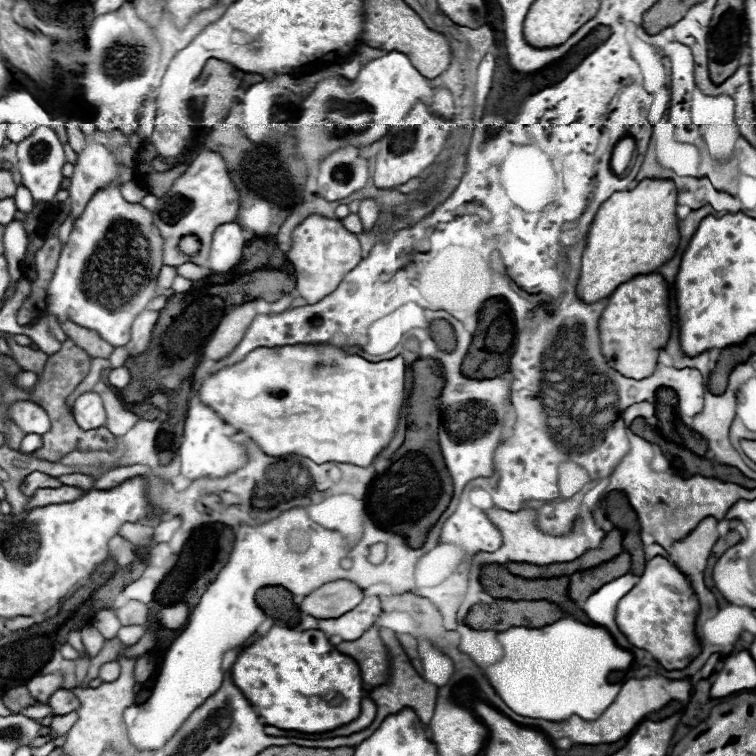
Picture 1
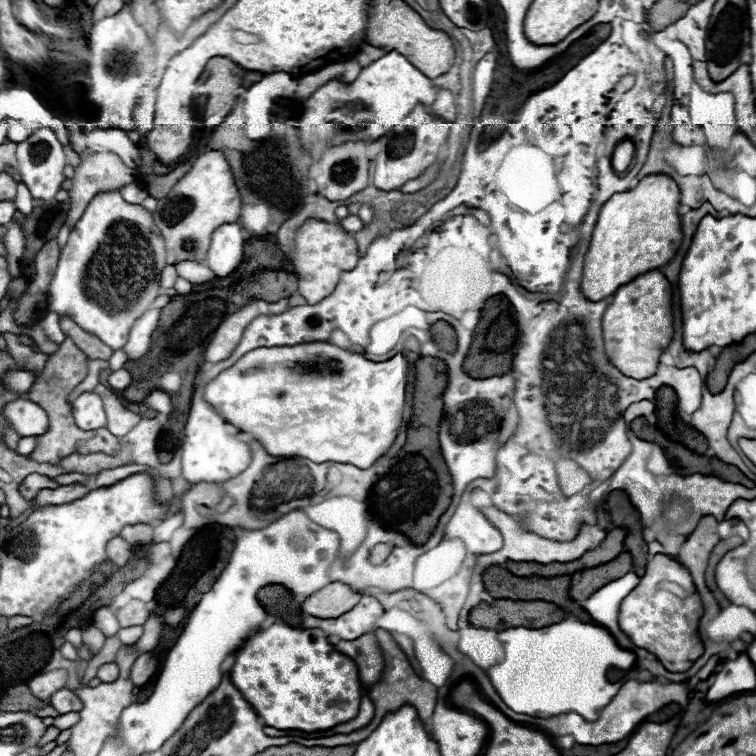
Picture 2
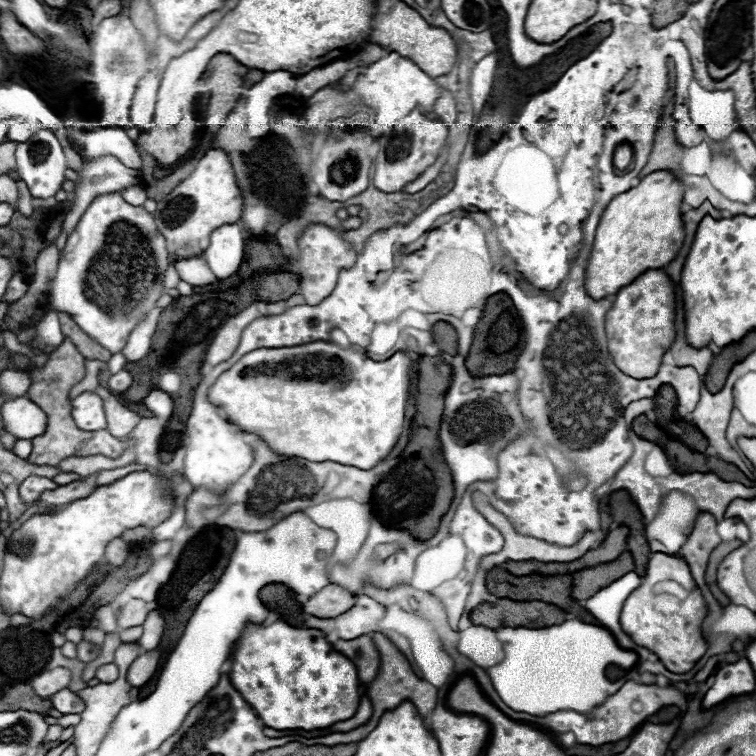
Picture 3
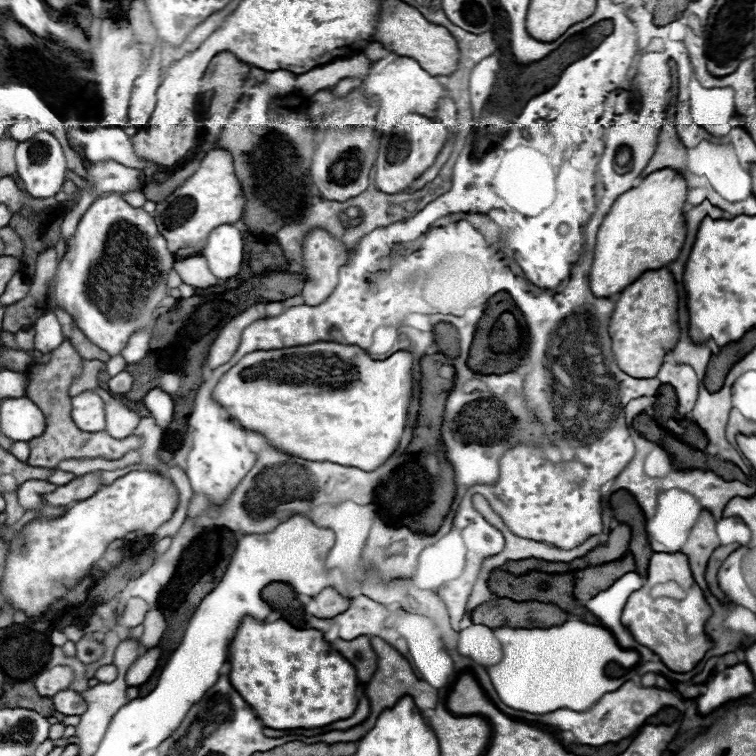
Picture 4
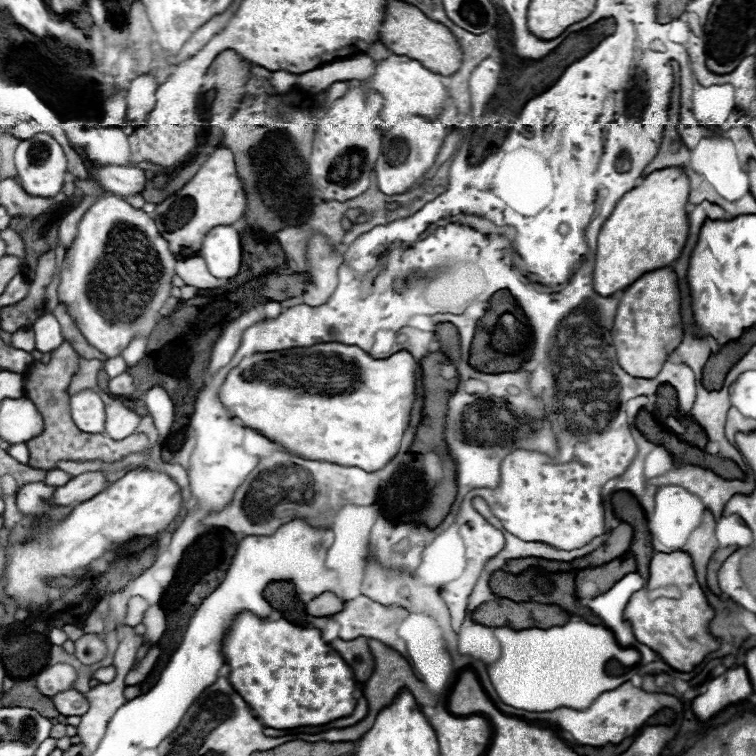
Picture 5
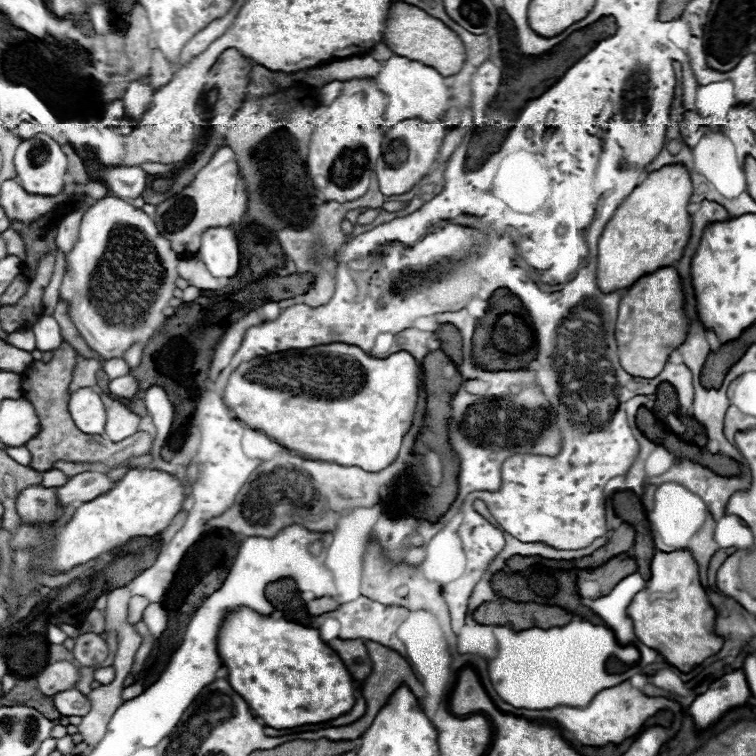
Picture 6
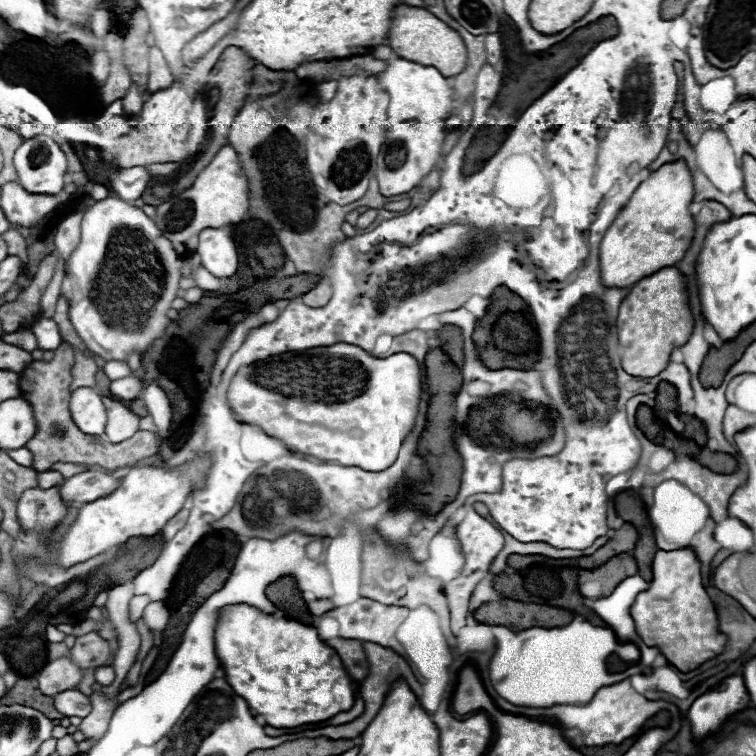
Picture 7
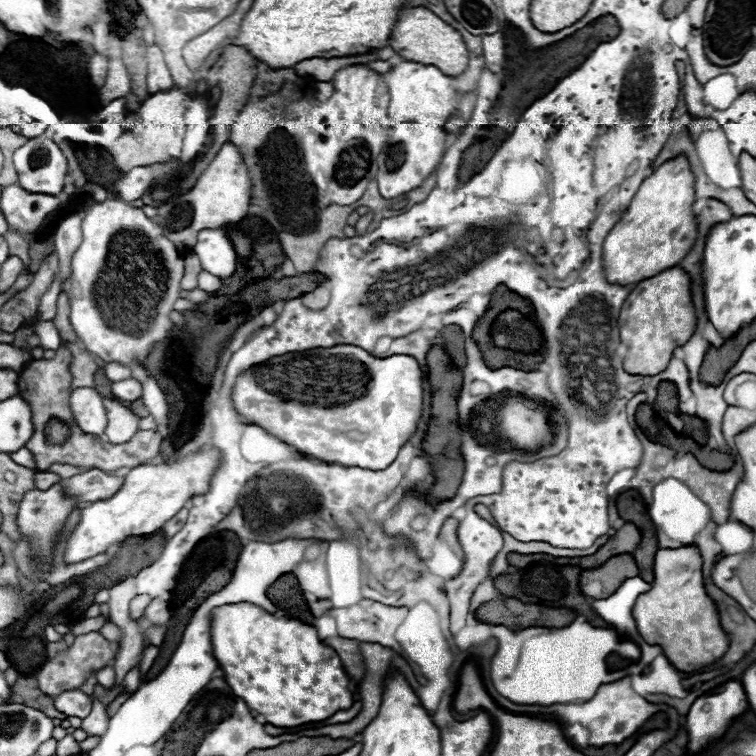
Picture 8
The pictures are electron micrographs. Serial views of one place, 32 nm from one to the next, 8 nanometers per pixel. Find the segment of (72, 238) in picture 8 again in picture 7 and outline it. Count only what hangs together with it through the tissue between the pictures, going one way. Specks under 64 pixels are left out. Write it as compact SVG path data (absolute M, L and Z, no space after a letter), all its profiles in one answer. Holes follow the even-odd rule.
M74 212L74 214L66 216L58 224L58 232L56 232L54 242L56 242L56 252L64 258L64 262L68 262L68 256L72 254L72 250L80 242L80 222L82 222L82 214L84 212Z

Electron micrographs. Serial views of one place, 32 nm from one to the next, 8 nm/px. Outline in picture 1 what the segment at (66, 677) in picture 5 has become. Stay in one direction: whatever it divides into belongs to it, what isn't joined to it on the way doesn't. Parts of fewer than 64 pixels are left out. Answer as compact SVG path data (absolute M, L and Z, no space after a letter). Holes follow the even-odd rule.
M48 674L48 676L34 676L32 680L28 680L26 688L34 700L46 704L48 698L60 688L60 684L62 684L60 674Z

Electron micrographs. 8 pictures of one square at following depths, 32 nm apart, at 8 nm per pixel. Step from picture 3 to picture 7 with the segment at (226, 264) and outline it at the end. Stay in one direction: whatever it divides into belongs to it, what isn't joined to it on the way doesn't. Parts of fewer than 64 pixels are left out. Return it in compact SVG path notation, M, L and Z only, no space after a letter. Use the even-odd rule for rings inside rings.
M208 228L196 248L204 268L218 278L230 278L238 270L238 246L232 228Z

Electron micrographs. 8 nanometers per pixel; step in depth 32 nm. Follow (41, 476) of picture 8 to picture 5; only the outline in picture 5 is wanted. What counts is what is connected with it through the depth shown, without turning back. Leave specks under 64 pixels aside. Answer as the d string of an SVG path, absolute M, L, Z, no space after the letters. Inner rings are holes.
M52 470L52 472L48 472L48 476L46 476L46 484L50 484L50 486L62 486L62 484L66 484L66 482L70 482L72 480L72 476L70 474L66 474L66 472L62 472L62 470Z

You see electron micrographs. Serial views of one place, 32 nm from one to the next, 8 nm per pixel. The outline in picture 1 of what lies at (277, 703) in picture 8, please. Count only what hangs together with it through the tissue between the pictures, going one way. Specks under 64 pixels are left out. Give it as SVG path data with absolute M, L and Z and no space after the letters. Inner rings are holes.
M272 626L270 632L240 652L232 666L232 680L246 700L258 708L266 726L306 734L330 732L360 716L364 682L358 664L342 656L322 630L296 632Z

